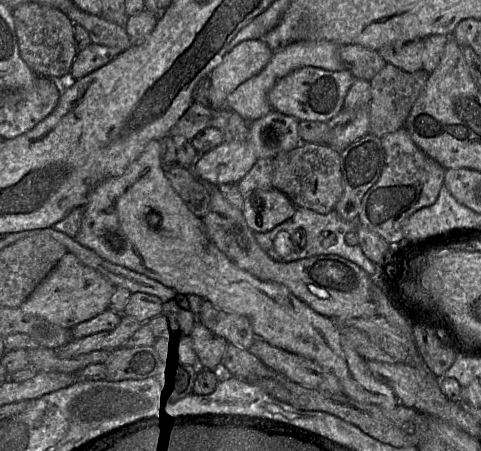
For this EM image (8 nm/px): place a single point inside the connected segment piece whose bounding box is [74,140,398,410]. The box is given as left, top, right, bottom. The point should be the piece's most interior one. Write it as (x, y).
(174, 249)

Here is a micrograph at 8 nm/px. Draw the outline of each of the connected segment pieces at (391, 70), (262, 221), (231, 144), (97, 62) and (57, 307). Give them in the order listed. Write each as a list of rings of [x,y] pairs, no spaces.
[[[390,63],[370,80],[371,97],[369,100],[369,132],[379,138],[393,133],[404,126],[404,123],[420,93],[422,92],[429,73],[421,69],[406,72]]]
[[[275,188],[256,189],[244,197],[242,213],[254,233],[269,232],[296,212],[296,206],[288,196]]]
[[[271,110],[266,116],[251,121],[248,133],[243,141],[223,141],[218,146],[198,156],[192,166],[192,172],[202,182],[215,186],[238,183],[261,158],[274,158],[280,153],[290,151],[301,143],[298,132],[300,120],[291,115]]]
[[[91,43],[77,52],[68,75],[74,80],[81,79],[109,63],[120,53],[117,48]]]
[[[67,252],[20,308],[24,313],[39,316],[52,324],[73,328],[104,312],[114,289],[115,287],[99,272]]]

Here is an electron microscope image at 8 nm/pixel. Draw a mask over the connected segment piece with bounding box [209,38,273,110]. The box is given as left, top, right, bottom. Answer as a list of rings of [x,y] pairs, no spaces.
[[[262,38],[244,40],[228,51],[209,75],[209,108],[218,110],[226,107],[227,96],[241,83],[257,75],[270,61],[272,54],[273,51]]]

